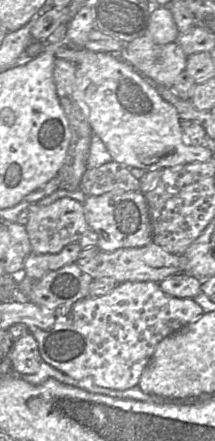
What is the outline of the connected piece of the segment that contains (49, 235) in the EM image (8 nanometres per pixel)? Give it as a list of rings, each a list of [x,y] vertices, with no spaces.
[[[63,197],[48,205],[31,203],[28,210],[28,233],[32,252],[39,254],[59,253],[66,245],[78,242],[89,229],[83,204],[69,197]]]

